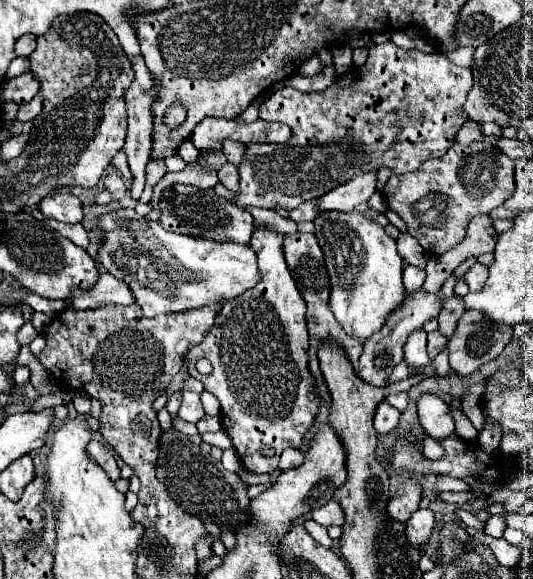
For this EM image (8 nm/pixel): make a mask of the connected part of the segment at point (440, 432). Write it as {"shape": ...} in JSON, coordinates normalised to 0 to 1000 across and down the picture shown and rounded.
{"shape":[[[792,680],[784,687],[784,722],[803,753],[833,760],[852,750],[852,722],[844,701],[818,680]]]}

